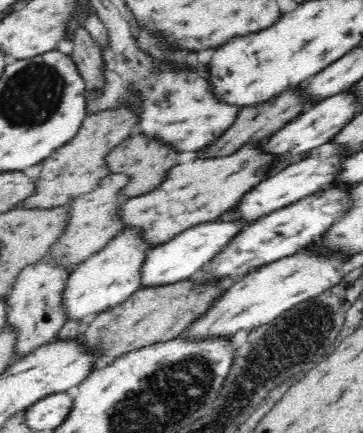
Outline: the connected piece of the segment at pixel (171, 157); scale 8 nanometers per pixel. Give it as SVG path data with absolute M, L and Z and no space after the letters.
M134 133L120 142L114 149L108 151L104 162L108 168L108 174L124 174L128 176L128 183L118 189L118 196L124 201L144 195L145 192L154 191L166 179L167 171L178 165L176 160L178 152L170 146L162 144L156 138L150 138L144 134Z

